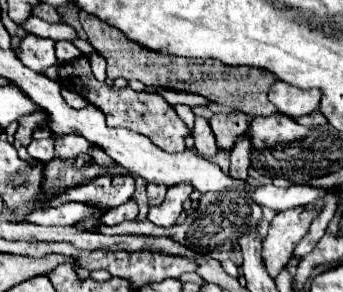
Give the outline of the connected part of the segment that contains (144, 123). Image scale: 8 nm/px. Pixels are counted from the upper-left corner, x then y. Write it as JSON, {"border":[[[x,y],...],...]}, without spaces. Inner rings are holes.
{"border":[[[79,56],[79,58],[73,58],[71,62],[61,64],[59,84],[63,88],[69,88],[71,92],[77,92],[79,96],[83,96],[89,104],[101,108],[107,116],[109,128],[127,128],[127,130],[139,132],[167,152],[181,152],[185,148],[185,138],[191,134],[191,130],[185,126],[185,122],[175,114],[173,106],[167,104],[167,100],[161,94],[135,92],[133,88],[119,90],[119,88],[107,86],[105,82],[99,82],[93,76],[93,70],[91,70],[87,56]]]}

